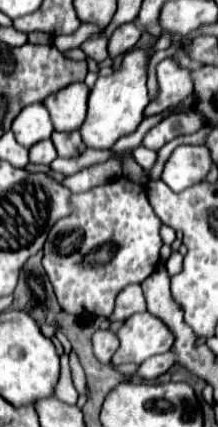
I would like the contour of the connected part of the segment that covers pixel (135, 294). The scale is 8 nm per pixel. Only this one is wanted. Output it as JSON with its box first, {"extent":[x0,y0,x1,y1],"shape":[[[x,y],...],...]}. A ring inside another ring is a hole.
{"extent":[107,284,145,322],"shape":[[[131,284],[125,290],[121,290],[121,294],[117,294],[117,306],[115,306],[113,314],[107,320],[109,322],[127,320],[129,316],[133,316],[137,312],[145,312],[145,298],[143,298],[141,286]]]}

